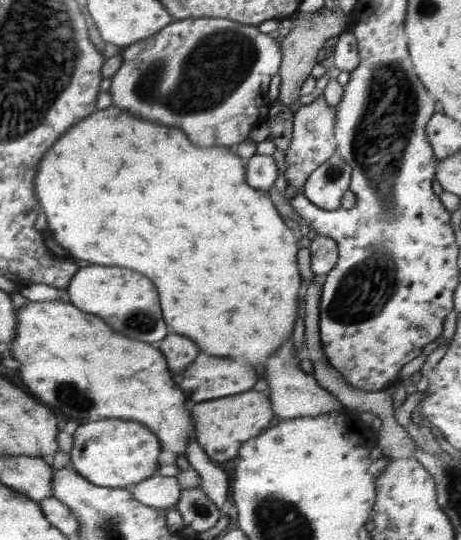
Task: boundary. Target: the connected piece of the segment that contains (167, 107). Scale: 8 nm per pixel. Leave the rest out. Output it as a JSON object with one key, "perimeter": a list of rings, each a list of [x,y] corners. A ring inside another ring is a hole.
{"perimeter":[[[203,17],[173,20],[156,34],[125,47],[122,58],[122,66],[111,77],[112,106],[128,110],[142,120],[176,126],[198,146],[230,146],[248,139],[252,128],[267,121],[268,111],[274,104],[268,98],[268,87],[272,78],[279,74],[282,48],[268,33],[259,31],[257,25]]]}

